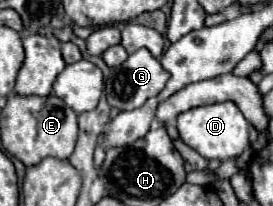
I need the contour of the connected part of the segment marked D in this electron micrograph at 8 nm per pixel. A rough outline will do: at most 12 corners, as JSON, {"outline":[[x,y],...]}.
{"outline":[[232,101],[178,115],[182,141],[226,161],[248,147],[248,121]]}

